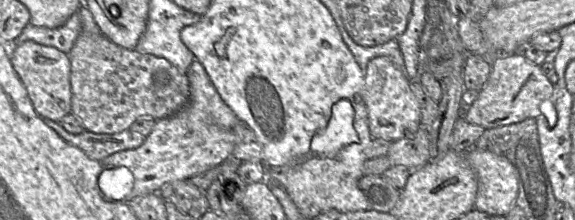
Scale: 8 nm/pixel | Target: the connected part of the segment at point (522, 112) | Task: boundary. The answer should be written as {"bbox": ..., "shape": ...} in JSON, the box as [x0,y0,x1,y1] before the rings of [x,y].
{"bbox":[462,52,553,129],"shape":[[[519,52],[498,54],[491,60],[490,75],[477,99],[464,108],[462,117],[484,129],[518,123],[527,118],[536,119],[542,114],[540,104],[550,99],[552,94],[553,84],[543,74],[540,66],[529,62]]]}

